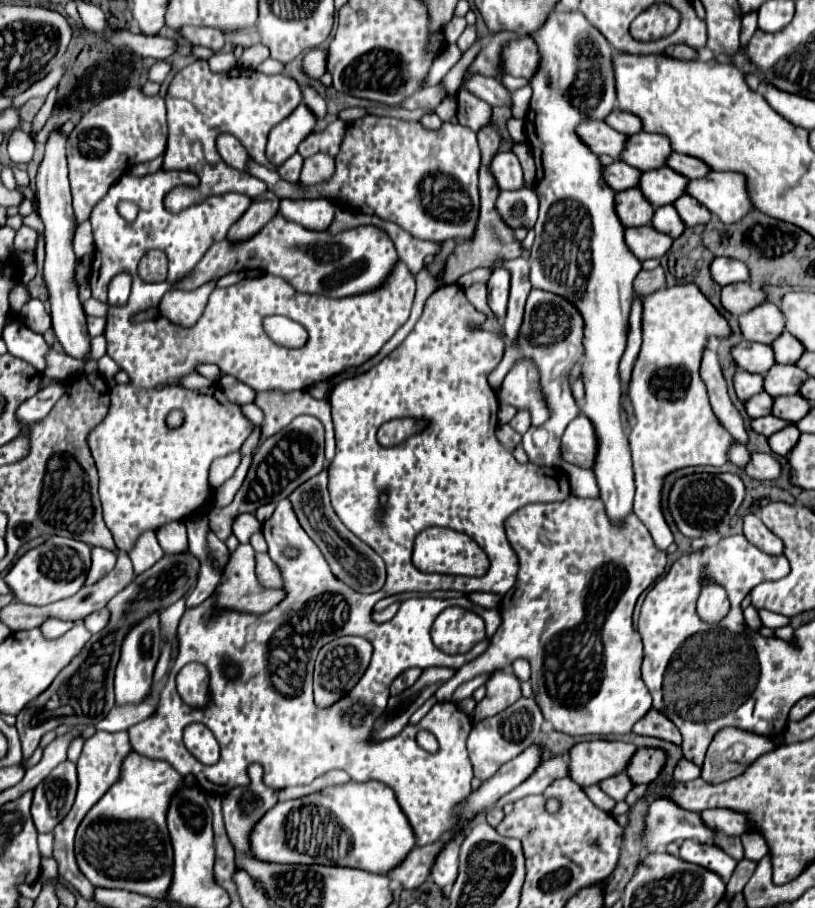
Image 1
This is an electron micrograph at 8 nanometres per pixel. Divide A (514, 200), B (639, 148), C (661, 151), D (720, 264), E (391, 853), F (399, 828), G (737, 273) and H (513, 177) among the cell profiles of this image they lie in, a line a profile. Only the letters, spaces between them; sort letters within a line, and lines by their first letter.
A
B C
D G
E F
H

